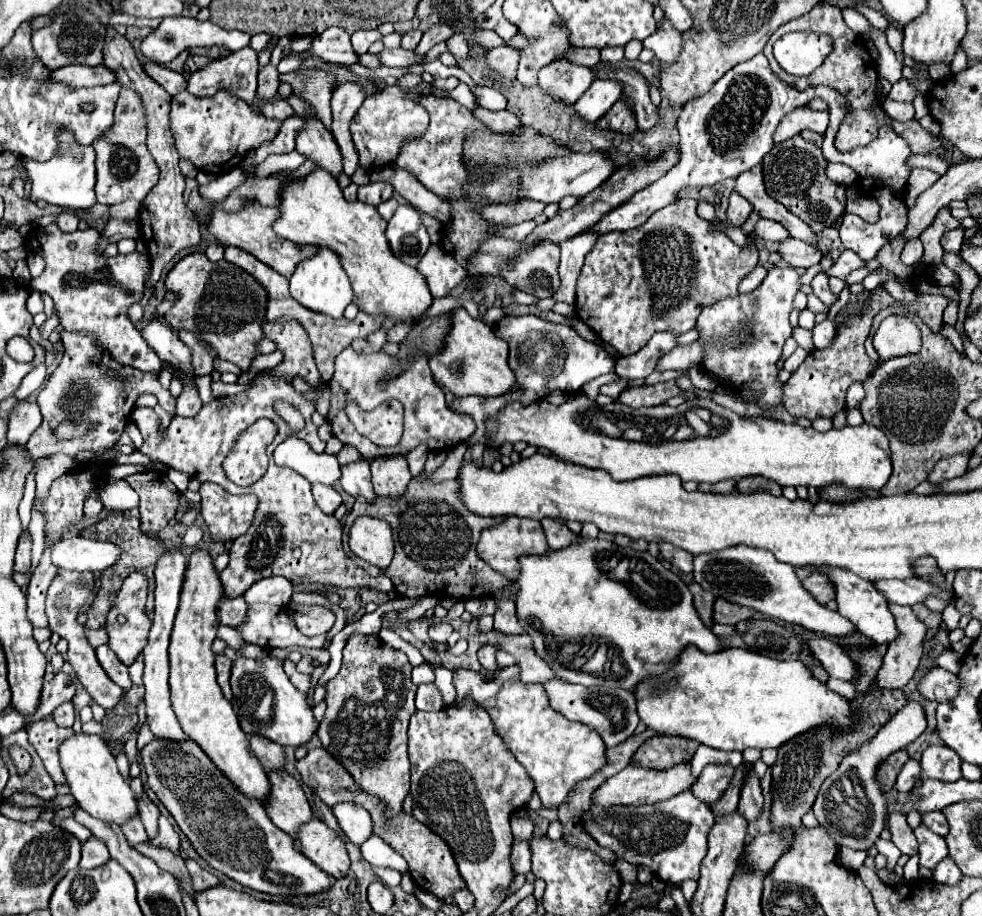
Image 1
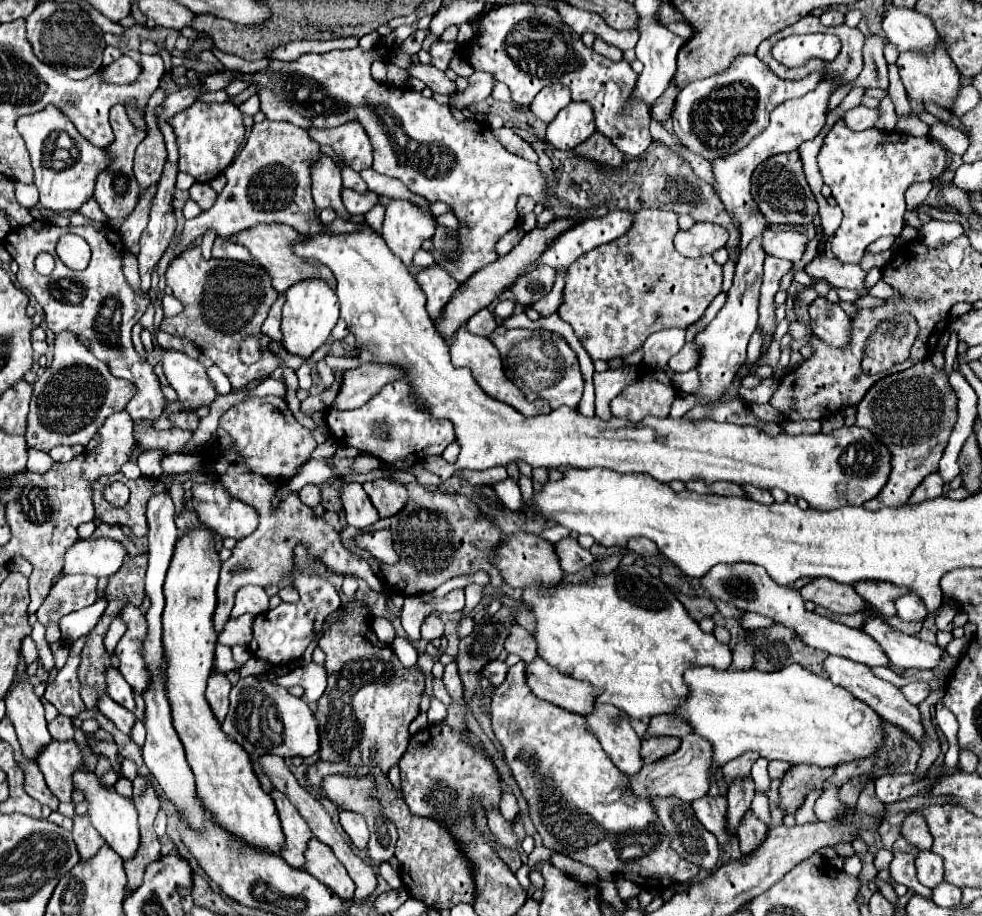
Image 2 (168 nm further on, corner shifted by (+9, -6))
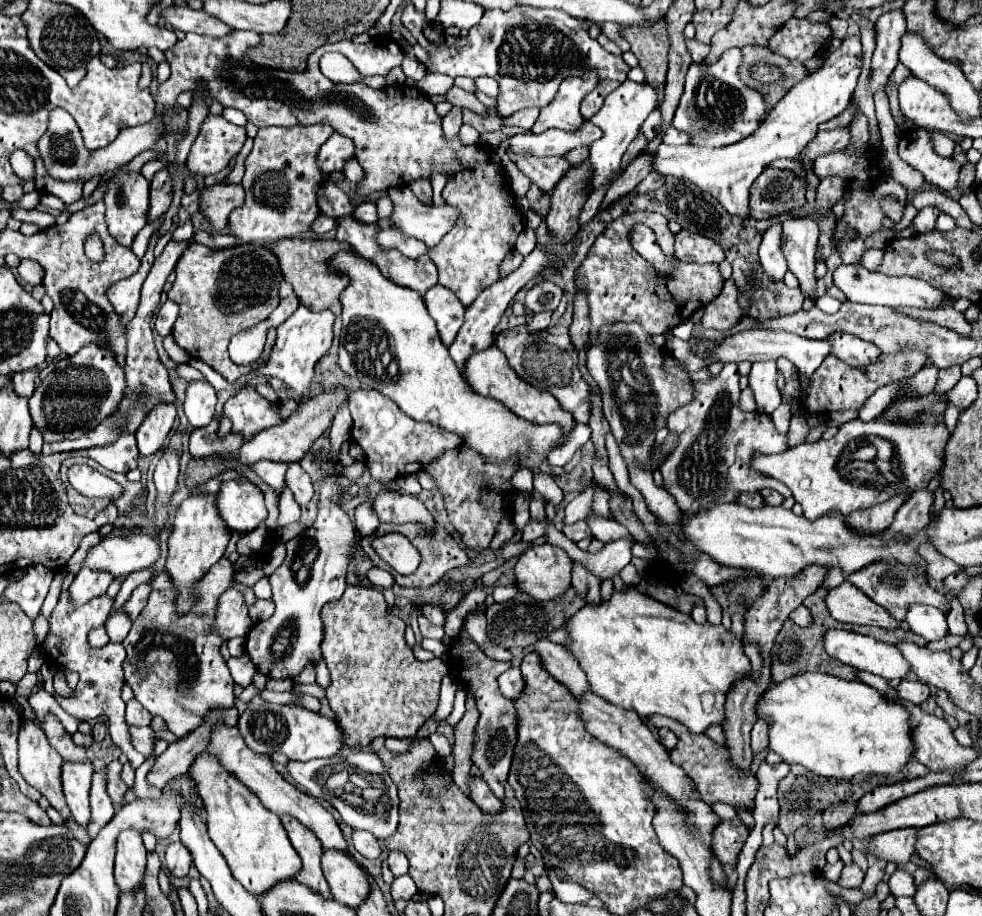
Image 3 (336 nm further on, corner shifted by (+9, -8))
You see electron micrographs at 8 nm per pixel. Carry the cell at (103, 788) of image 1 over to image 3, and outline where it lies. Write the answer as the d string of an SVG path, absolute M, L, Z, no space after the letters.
M124 829L116 841L114 877L122 891L134 891L142 883L146 869L146 847L136 829Z

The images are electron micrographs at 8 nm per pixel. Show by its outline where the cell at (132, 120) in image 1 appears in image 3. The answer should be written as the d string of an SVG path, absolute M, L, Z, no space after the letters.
M116 171L106 185L104 203L106 203L106 223L110 235L124 247L130 247L136 233L146 225L148 213L148 179L138 171Z

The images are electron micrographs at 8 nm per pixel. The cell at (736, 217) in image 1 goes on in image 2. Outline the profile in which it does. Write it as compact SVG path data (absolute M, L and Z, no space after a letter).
M696 223L688 231L678 231L674 237L674 247L684 257L704 257L712 255L716 249L724 247L728 241L726 229L714 223Z

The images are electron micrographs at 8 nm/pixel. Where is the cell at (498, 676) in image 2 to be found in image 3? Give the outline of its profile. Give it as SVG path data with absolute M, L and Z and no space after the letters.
M510 667L508 671L504 671L498 677L498 683L500 683L502 695L508 697L508 699L514 699L522 691L522 687L524 687L524 681L522 681L522 675L520 675L518 667Z

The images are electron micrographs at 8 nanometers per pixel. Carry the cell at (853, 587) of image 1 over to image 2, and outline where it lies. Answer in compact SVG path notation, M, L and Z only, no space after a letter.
M868 619L864 631L882 645L892 665L900 669L934 669L944 655L942 647L892 629L882 619Z

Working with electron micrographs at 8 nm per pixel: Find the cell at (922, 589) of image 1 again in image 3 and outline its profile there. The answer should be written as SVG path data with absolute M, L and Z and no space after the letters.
M910 605L904 621L914 633L922 635L926 641L936 641L948 635L946 615L930 605Z

